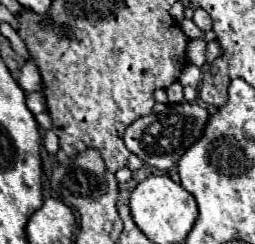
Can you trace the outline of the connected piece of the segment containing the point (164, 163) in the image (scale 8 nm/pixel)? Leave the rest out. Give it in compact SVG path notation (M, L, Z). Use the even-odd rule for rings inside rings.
M186 100L178 104L170 104L164 112L160 114L148 114L132 122L126 132L124 132L124 142L130 152L140 156L146 164L158 168L158 170L170 170L182 154L202 138L206 124L208 124L210 112L198 104L190 104ZM166 114L168 114L168 124L166 124Z

